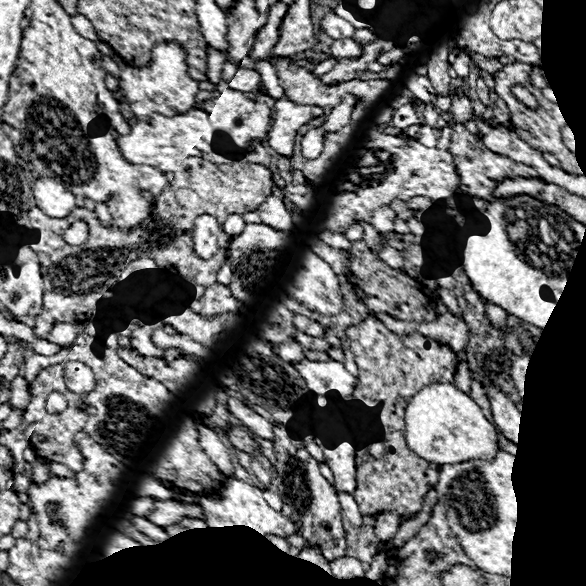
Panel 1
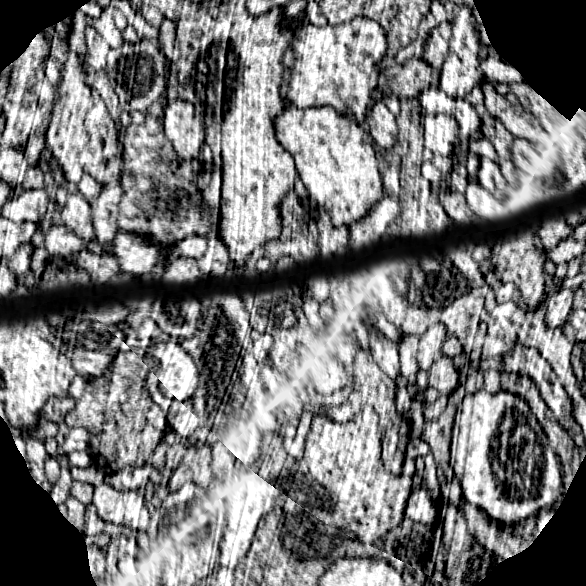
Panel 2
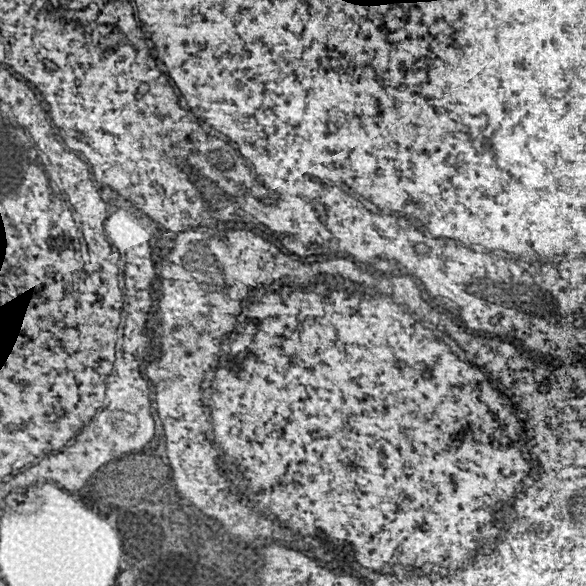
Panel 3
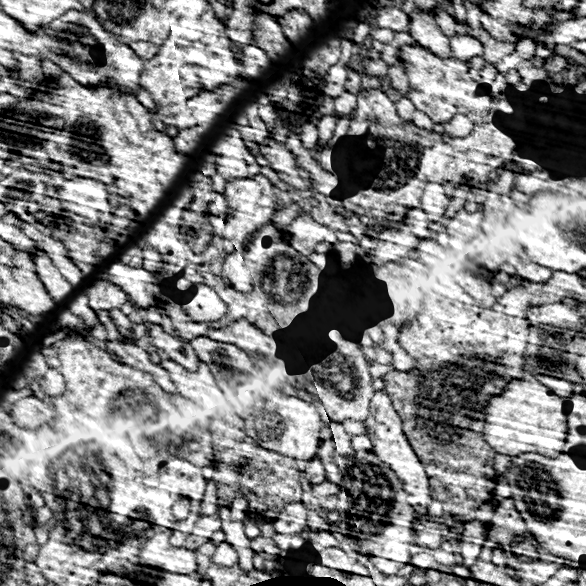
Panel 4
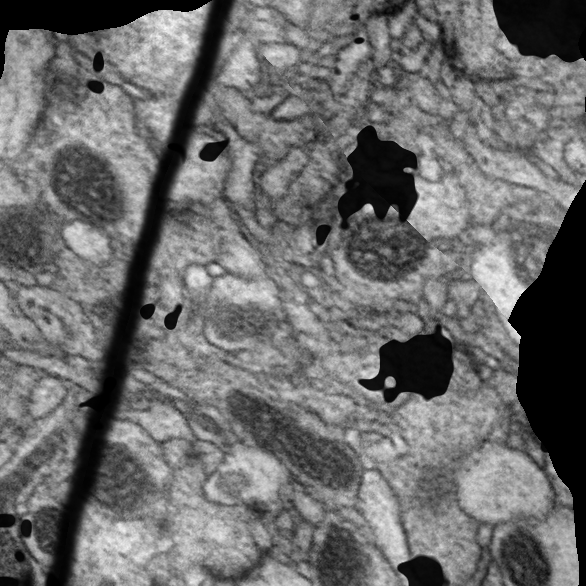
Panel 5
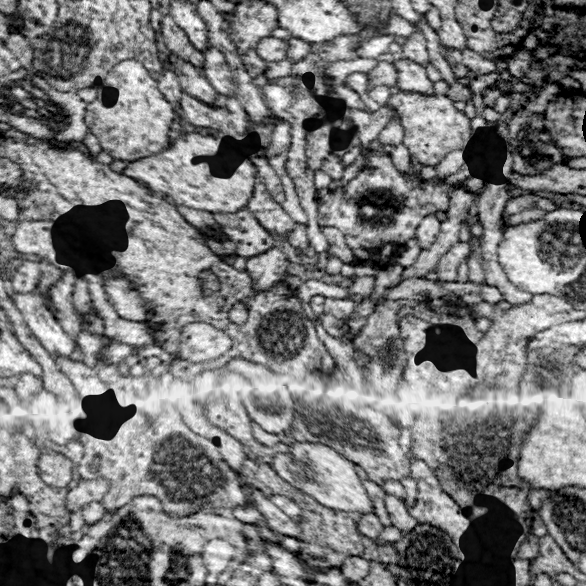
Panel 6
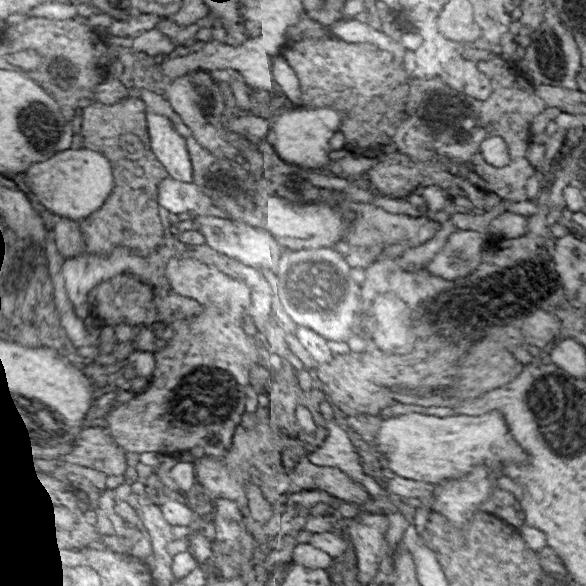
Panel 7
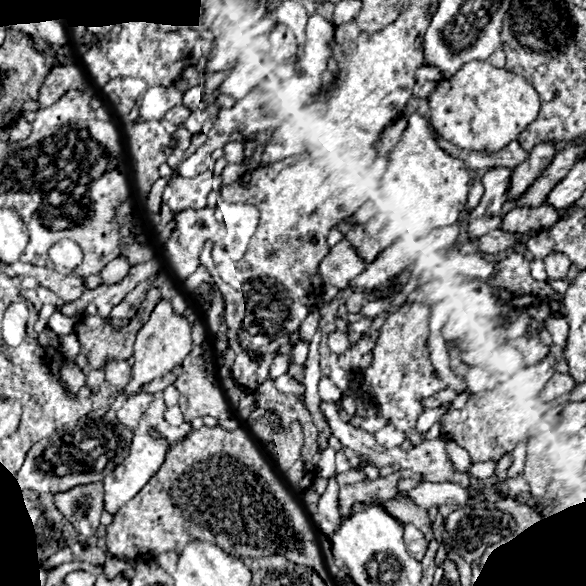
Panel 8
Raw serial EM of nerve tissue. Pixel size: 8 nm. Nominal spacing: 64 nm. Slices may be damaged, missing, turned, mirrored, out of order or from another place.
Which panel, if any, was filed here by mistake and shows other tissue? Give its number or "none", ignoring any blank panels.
3

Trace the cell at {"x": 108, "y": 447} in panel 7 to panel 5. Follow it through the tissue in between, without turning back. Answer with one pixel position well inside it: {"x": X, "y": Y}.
{"x": 488, "y": 198}

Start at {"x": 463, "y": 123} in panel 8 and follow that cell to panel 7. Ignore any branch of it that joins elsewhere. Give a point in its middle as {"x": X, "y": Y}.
{"x": 457, "y": 497}

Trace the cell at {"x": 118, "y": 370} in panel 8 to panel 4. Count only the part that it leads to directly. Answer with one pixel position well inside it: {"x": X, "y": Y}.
{"x": 316, "y": 472}

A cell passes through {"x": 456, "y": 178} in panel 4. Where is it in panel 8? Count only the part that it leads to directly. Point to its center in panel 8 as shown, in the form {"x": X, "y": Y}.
{"x": 400, "y": 377}

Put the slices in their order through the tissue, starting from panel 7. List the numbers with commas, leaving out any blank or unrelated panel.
7, 1, 5, 2, 4, 6, 8

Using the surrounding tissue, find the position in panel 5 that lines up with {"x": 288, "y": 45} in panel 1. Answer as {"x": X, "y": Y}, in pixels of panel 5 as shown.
{"x": 231, "y": 76}

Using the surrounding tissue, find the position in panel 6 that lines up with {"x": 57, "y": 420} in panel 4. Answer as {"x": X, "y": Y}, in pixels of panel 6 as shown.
{"x": 104, "y": 495}

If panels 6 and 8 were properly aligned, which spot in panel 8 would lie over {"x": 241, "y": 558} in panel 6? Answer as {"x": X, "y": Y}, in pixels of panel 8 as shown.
{"x": 64, "y": 273}

